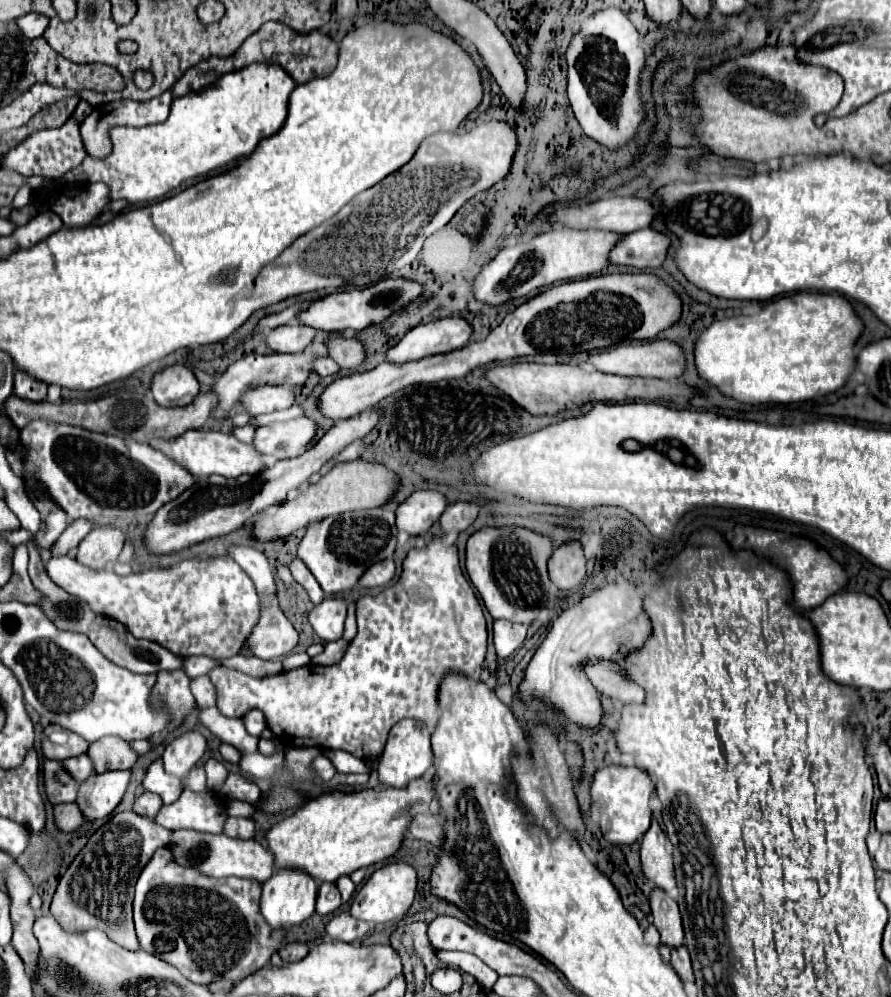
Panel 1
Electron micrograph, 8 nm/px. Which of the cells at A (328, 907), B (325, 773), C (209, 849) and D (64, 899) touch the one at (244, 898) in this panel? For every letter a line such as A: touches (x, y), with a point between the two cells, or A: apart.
A: apart
B: apart
C: touches (209, 875)
D: touches (133, 896)

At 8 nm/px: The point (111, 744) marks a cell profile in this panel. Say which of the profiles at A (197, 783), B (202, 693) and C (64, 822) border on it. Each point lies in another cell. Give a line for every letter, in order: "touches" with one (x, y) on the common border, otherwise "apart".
A: apart
B: apart
C: apart

